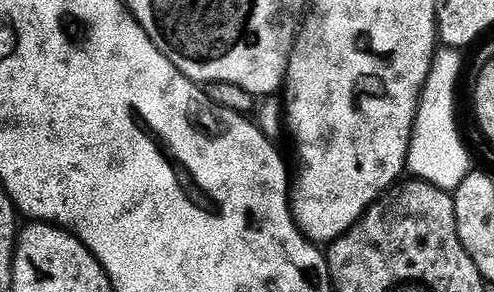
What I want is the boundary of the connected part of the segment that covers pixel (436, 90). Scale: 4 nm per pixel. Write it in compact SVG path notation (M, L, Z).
M442 49L435 54L426 83L422 86L414 129L410 133L410 148L406 153L406 171L413 178L451 193L472 170L470 155L458 132L458 119L454 116L454 94L458 91L458 78L462 75L462 55L463 52L458 49Z

